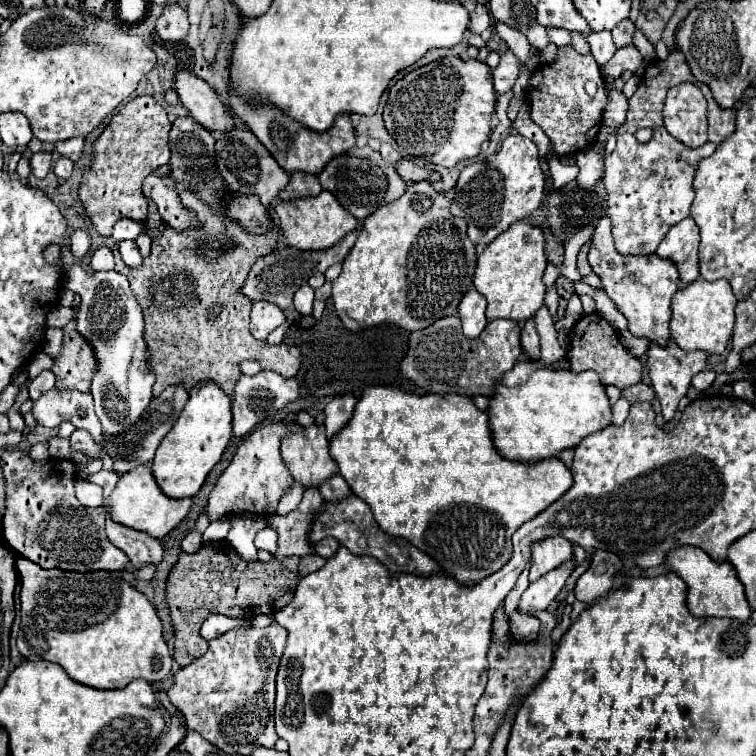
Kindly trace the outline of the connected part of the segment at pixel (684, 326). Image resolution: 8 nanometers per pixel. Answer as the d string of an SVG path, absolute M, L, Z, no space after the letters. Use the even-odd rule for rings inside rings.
M698 278L692 284L680 288L670 302L670 310L672 310L670 336L684 352L702 350L708 354L722 354L734 330L734 308L736 308L736 300L726 280L706 282Z

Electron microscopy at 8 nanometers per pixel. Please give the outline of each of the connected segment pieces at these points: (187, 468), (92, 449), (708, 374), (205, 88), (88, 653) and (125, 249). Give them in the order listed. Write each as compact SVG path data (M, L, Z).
M212 380L200 382L190 390L190 398L172 426L172 430L160 442L152 460L152 474L160 490L174 500L192 498L204 484L208 472L222 458L232 436L232 412L230 396L226 396Z
M74 430L74 434L70 436L70 446L72 446L72 450L82 452L82 454L86 454L90 458L100 456L100 444L86 430Z
M704 370L704 372L700 372L698 376L694 376L692 386L694 386L696 390L706 390L706 388L712 386L714 378L716 378L716 372L712 372L712 370Z
M178 70L174 74L174 88L192 118L206 130L228 132L232 128L232 116L226 112L224 104L206 80L188 70Z
M16 558L18 572L22 574L22 592L20 592L20 632L18 632L18 650L26 660L48 660L60 664L66 674L90 688L122 688L136 678L148 682L160 682L170 676L172 656L162 638L162 622L150 604L150 600L132 588L128 582L120 580L116 572L64 572L64 570L44 570L38 564Z
M126 240L126 242L120 242L118 244L118 250L120 250L120 254L122 254L122 260L124 260L124 264L126 266L130 266L130 268L138 268L140 264L142 264L142 254L138 252L138 246L136 246L136 242L132 242L132 240Z

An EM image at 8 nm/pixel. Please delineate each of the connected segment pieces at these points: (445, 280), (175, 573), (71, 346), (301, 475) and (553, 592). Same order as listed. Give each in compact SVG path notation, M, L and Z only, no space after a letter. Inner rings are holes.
M414 182L414 184L408 184L404 196L400 196L398 200L378 208L374 214L370 214L364 224L362 224L362 230L358 234L358 240L354 244L354 248L350 250L350 254L346 256L344 264L342 264L342 274L332 282L332 300L334 300L334 308L336 308L336 314L338 318L342 320L342 324L348 328L348 330L356 332L370 326L378 326L378 324L396 324L398 328L402 330L422 330L426 326L430 326L432 322L444 318L444 316L452 316L464 296L464 290L468 290L472 286L472 274L474 274L474 268L476 268L476 250L474 250L474 244L472 240L468 238L466 234L466 222L462 218L456 218L452 216L450 212L450 200L442 194L442 192L436 192L434 186L430 182Z
M228 542L204 544L196 554L180 554L178 564L168 574L166 594L170 616L174 624L174 660L180 668L188 666L192 660L206 654L208 644L200 636L202 622L218 612L234 618L254 618L258 614L274 614L284 608L298 584L298 556L268 562L246 562L242 560Z
M70 320L62 328L62 332L64 332L62 350L52 366L52 372L56 376L56 386L88 392L90 376L98 366L94 360L94 354L90 352L90 346L86 344L86 340L82 340L82 336L78 336L78 332L74 330L74 320Z
M312 424L298 432L290 432L282 438L282 458L294 480L308 484L320 484L338 472L330 452L324 426Z
M574 558L566 564L560 564L558 568L550 570L548 574L544 574L540 580L532 582L528 586L528 590L522 594L518 612L522 614L532 614L536 610L546 610L546 606L560 594L560 590L564 588L566 578L572 574L574 570Z

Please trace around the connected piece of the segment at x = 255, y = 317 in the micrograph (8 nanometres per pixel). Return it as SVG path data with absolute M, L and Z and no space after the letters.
M254 302L252 304L252 322L250 322L250 330L252 330L252 336L256 340L266 340L266 336L278 328L282 322L286 320L284 312L276 306L276 304L270 304L270 302Z

